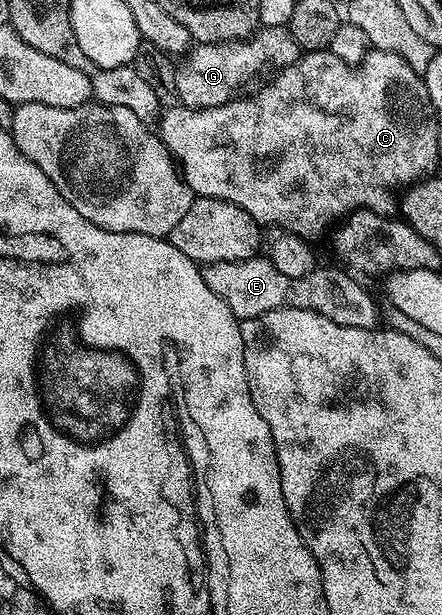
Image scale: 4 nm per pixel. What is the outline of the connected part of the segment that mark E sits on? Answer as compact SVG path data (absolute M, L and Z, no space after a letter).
M257 255L245 261L206 265L202 272L206 287L210 287L238 319L257 317L275 309L305 309L346 327L377 328L375 299L355 281L357 278L351 272L340 269L317 267L310 275L302 275L302 279L290 279L290 275L282 275L267 256Z

